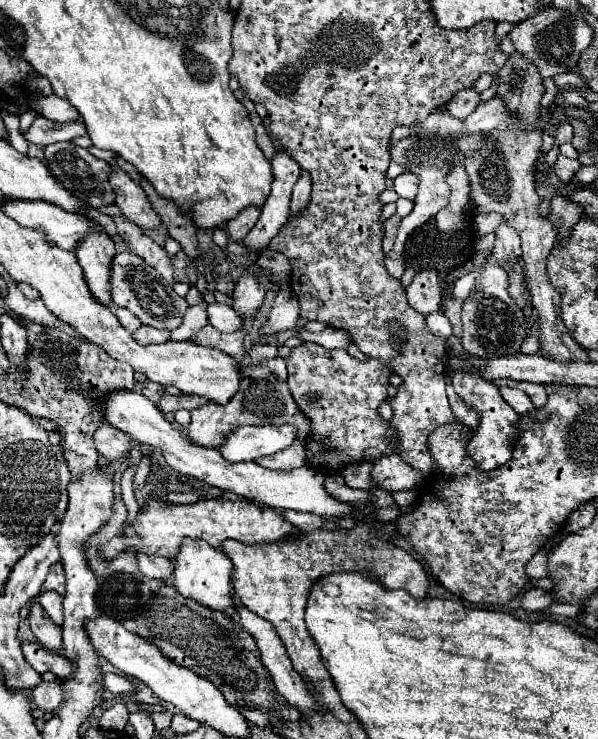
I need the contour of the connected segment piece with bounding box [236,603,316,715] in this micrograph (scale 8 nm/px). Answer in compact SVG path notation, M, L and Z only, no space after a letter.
M238 603L238 609L236 609L236 615L238 615L238 621L242 623L242 627L256 639L262 665L268 669L268 673L270 673L270 677L272 677L278 693L284 695L284 697L288 699L288 703L292 703L298 711L302 711L304 715L310 715L310 713L314 711L312 707L316 707L316 703L314 703L314 699L312 699L312 695L310 695L304 679L294 671L294 667L292 667L292 663L290 663L290 659L288 659L288 655L286 655L286 649L284 649L280 637L274 633L274 627L272 627L266 619L254 615L252 611L248 611L248 609L246 609L244 605L240 605L240 603Z

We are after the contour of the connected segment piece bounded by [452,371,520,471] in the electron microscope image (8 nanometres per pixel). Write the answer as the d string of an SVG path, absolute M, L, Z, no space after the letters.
M456 371L452 375L452 387L454 391L470 405L480 411L480 427L476 429L474 437L470 439L470 445L466 445L474 465L480 467L480 471L492 471L502 467L510 457L512 457L512 447L514 441L518 439L518 413L502 399L498 393L498 387L492 381L484 381L476 373L470 371Z

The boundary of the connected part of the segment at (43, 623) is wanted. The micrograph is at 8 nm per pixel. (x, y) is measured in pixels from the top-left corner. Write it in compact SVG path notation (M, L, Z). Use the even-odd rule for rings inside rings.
M32 603L30 627L32 627L38 643L42 643L44 647L48 647L52 651L62 649L62 629L58 625L54 625L50 621L50 617L46 617L46 611L38 603Z

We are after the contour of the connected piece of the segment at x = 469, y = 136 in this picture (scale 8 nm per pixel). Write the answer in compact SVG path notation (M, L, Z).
M440 107L440 109L434 109L434 113L430 113L430 117L424 123L412 125L410 137L402 137L400 141L390 141L392 159L396 163L400 163L408 173L418 175L418 179L420 179L418 195L414 199L414 209L410 215L406 215L400 221L396 245L402 245L414 229L418 229L426 221L434 219L438 209L442 209L446 205L446 201L450 197L450 187L446 185L446 173L450 173L450 165L454 165L454 161L466 163L466 157L472 157L474 153L480 153L480 149L486 147L490 133L466 133L466 129L462 129L462 125L464 123L460 119L452 117L446 107Z

